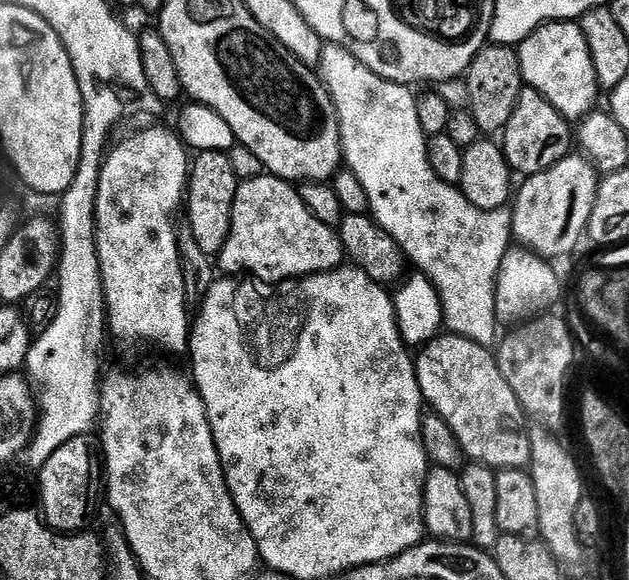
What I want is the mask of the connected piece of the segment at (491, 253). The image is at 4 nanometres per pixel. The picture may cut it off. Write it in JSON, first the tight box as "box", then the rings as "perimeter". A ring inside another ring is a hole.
{"box":[316,43,514,347],"perimeter":[[[329,43],[323,44],[320,51],[320,64],[317,65],[316,69],[322,78],[322,84],[330,92],[330,98],[336,107],[338,126],[340,127],[340,135],[342,136],[342,156],[344,158],[345,168],[352,170],[356,175],[356,179],[360,179],[360,187],[364,187],[364,191],[368,195],[368,203],[370,204],[369,212],[372,214],[374,220],[378,222],[378,226],[384,231],[388,231],[388,235],[392,235],[394,242],[406,254],[407,262],[411,266],[416,265],[419,268],[417,270],[434,284],[434,289],[438,292],[438,298],[442,304],[442,320],[445,328],[449,332],[455,333],[458,337],[472,339],[476,343],[487,347],[493,346],[496,338],[499,336],[498,331],[500,331],[500,324],[497,321],[496,315],[498,272],[501,269],[501,261],[504,259],[507,250],[511,248],[512,234],[514,231],[514,219],[511,210],[506,207],[500,209],[481,209],[480,207],[476,207],[462,194],[462,190],[458,185],[444,183],[444,179],[440,179],[436,175],[436,171],[432,171],[432,163],[428,163],[428,151],[426,150],[428,138],[426,132],[420,127],[420,118],[416,116],[416,103],[418,99],[415,90],[411,86],[402,85],[399,81],[389,81],[380,75],[376,75],[376,71],[372,71],[364,62],[356,59],[356,55],[352,55],[352,51]]]}

